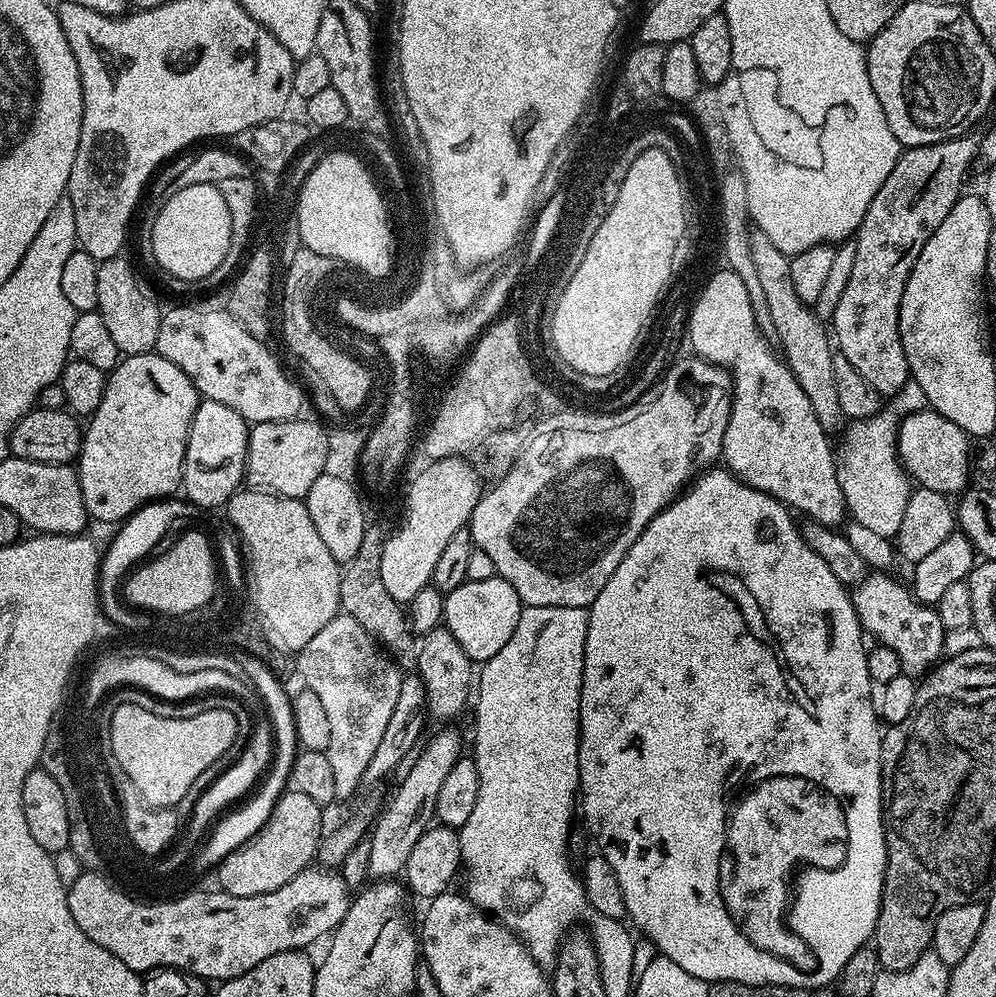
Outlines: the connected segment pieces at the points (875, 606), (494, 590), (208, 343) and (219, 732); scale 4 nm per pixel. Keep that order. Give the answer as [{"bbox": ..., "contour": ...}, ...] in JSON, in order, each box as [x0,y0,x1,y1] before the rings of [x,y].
[{"bbox":[851,570,946,678],"contour":[[[876,570],[865,576],[861,584],[855,585],[851,593],[852,603],[860,614],[860,627],[864,629],[869,637],[874,638],[876,644],[885,644],[898,654],[900,659],[900,671],[903,675],[920,678],[925,675],[945,655],[944,635],[946,629],[942,626],[942,618],[938,618],[935,607],[931,604],[921,604],[916,595],[912,593],[911,587],[894,577],[888,576],[887,571]]]},{"bbox":[443,577,521,662],"contour":[[[502,577],[486,578],[482,582],[465,580],[458,590],[447,593],[444,598],[443,627],[458,638],[458,646],[466,650],[473,662],[483,662],[494,658],[506,642],[510,642],[510,634],[514,634],[514,626],[518,626],[521,602],[514,586]]]},{"bbox":[154,308,304,424],"contour":[[[172,308],[160,317],[154,351],[186,373],[203,399],[230,406],[243,420],[261,424],[297,419],[304,392],[284,373],[270,348],[251,336],[227,310]]]},{"bbox":[109,704,238,810],"contour":[[[116,704],[109,722],[110,746],[122,770],[130,774],[137,792],[153,810],[175,809],[202,770],[229,750],[238,734],[234,714],[222,707],[203,711],[194,718],[162,718],[141,706]]]}]

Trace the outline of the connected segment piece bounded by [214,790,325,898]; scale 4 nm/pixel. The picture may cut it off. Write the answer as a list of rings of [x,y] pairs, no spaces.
[[[291,790],[281,792],[270,818],[242,846],[238,846],[221,860],[214,874],[220,879],[219,887],[226,894],[250,898],[286,886],[303,868],[316,860],[324,828],[325,809],[306,794]]]

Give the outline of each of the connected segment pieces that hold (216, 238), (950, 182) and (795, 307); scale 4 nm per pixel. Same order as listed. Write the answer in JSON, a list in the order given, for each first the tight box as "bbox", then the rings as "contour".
[{"bbox":[150,184,232,282],"contour":[[[195,184],[176,188],[156,215],[150,235],[151,259],[156,259],[157,266],[169,272],[174,279],[187,282],[214,274],[214,270],[222,266],[232,241],[230,210],[226,210],[219,187],[215,184]]]},{"bbox":[830,131,980,398],"contour":[[[975,131],[901,151],[894,170],[890,170],[890,178],[886,178],[886,182],[882,182],[882,190],[874,194],[855,234],[854,271],[850,273],[850,282],[846,282],[842,298],[838,298],[838,310],[834,310],[832,315],[830,332],[839,355],[844,356],[846,362],[850,362],[850,366],[854,366],[854,370],[858,370],[858,374],[862,374],[862,378],[866,378],[866,382],[870,382],[882,398],[895,396],[901,386],[910,380],[904,340],[900,336],[900,307],[906,282],[914,270],[914,262],[918,262],[918,254],[922,254],[922,246],[930,242],[930,234],[942,226],[942,218],[946,218],[946,214],[950,214],[950,210],[960,201],[968,171],[972,163],[977,163],[979,155],[980,136]]]},{"bbox":[750,230,846,434],"contour":[[[758,230],[750,231],[750,254],[754,258],[754,267],[762,290],[766,294],[766,306],[770,309],[770,318],[774,321],[775,337],[780,340],[788,369],[794,374],[798,386],[810,398],[810,406],[814,406],[814,414],[818,414],[818,422],[822,430],[829,434],[839,433],[845,427],[846,417],[838,402],[838,386],[834,386],[834,344],[830,339],[829,329],[825,321],[816,317],[815,311],[798,298],[798,290],[794,290],[794,278],[790,278],[790,258],[766,234]]]}]

